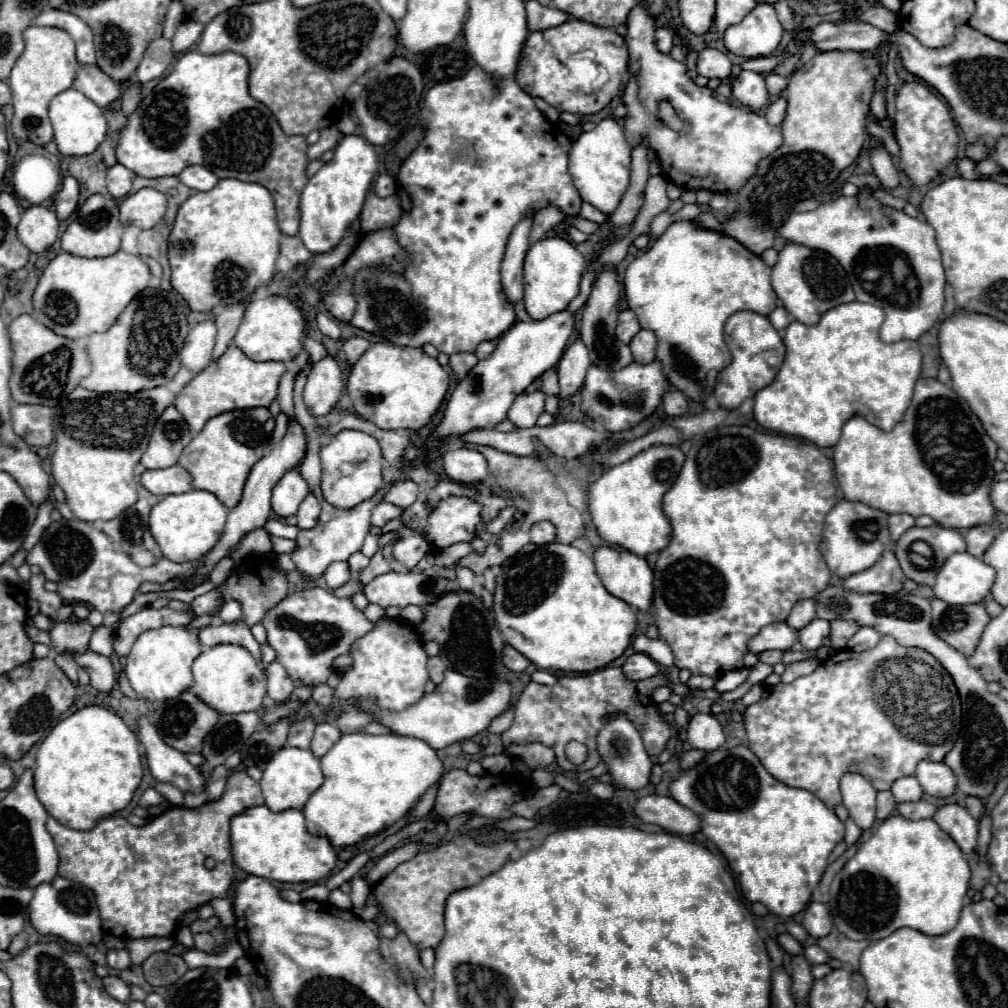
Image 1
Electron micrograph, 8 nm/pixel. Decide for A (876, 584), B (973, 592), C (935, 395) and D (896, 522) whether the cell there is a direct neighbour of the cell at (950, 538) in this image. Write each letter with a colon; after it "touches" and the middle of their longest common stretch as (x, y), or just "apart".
A: touches (898, 563)
B: touches (942, 566)
C: touches (948, 527)
D: touches (903, 533)

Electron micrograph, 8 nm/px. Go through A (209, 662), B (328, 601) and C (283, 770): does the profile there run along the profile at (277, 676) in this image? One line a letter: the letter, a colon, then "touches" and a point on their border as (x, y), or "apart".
A: touches (265, 681)
B: touches (285, 670)
C: apart

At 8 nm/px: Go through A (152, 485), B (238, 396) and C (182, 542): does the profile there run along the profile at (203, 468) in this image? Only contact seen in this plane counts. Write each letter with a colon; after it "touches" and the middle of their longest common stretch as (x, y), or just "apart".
A: touches (188, 473)
B: touches (228, 411)
C: touches (214, 495)

